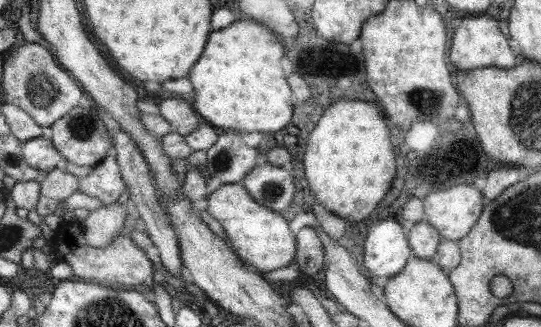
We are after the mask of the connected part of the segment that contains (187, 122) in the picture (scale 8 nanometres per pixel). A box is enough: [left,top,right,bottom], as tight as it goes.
[158,98,201,135]

